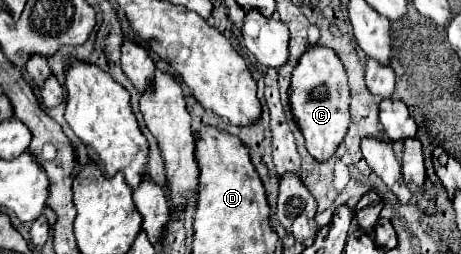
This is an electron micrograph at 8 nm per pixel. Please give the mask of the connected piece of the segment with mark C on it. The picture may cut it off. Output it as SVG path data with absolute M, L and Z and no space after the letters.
M325 46L309 48L291 76L291 112L315 160L329 160L349 128L349 84L339 56Z

